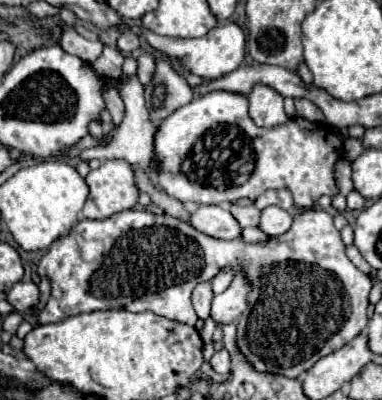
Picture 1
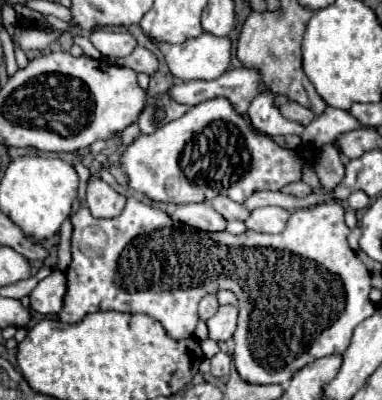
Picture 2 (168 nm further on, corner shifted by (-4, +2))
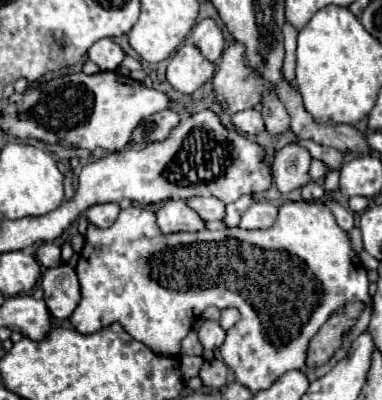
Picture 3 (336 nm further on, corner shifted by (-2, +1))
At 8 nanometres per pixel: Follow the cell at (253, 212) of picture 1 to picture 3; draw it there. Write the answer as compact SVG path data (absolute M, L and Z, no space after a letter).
M189 198L187 204L203 218L203 220L223 220L225 218L225 204L219 198Z

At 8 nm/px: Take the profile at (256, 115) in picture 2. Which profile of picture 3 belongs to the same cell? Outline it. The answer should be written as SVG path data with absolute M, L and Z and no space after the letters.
M247 108L243 112L237 112L233 116L233 124L237 130L241 130L245 134L259 134L265 130L263 114L257 108Z

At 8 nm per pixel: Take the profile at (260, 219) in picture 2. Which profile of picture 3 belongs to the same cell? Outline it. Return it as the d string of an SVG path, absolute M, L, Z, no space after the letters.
M255 202L241 218L239 228L247 228L247 230L263 230L263 228L271 228L277 220L277 212L279 208L271 202Z

